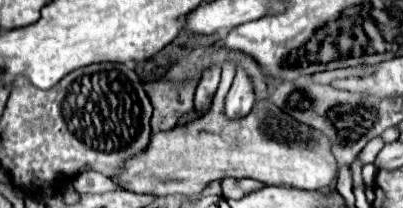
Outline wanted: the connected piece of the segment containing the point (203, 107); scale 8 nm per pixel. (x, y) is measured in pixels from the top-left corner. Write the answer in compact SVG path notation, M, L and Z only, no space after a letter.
M212 64L204 70L198 86L196 86L196 92L194 92L194 106L200 108L202 114L208 112L210 108L210 102L216 94L216 88L218 88L218 82L220 82L220 66L218 64Z

